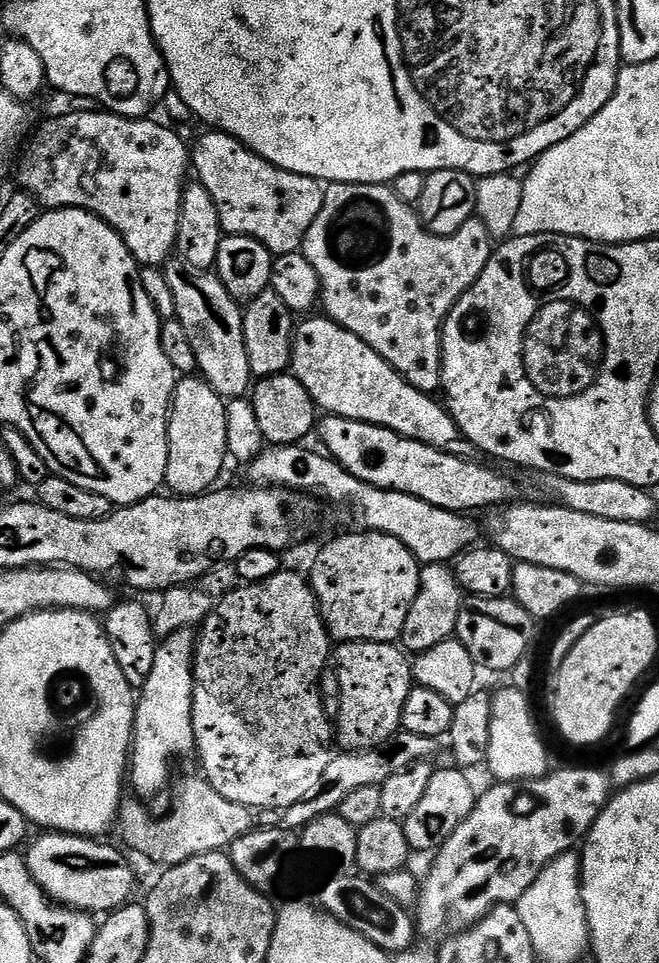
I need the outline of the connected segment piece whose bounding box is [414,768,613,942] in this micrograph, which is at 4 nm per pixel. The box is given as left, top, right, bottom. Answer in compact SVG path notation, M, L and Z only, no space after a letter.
M560 768L557 772L555 769L549 771L548 775L539 776L533 780L496 782L491 786L493 788L489 792L481 791L479 793L470 818L466 818L466 822L462 822L462 826L458 826L458 830L454 830L454 834L450 834L448 841L435 853L434 859L436 861L433 862L432 869L428 872L428 877L423 877L420 886L420 897L416 900L414 909L414 928L418 933L419 939L421 936L424 940L443 941L449 934L462 932L465 928L475 926L492 908L496 908L500 904L515 905L516 901L522 898L522 894L526 894L526 890L530 890L534 878L538 878L538 874L542 874L542 870L549 862L554 858L558 858L564 852L573 851L587 837L588 831L592 829L592 824L600 817L600 812L604 809L605 804L608 803L610 793L613 791L609 773L607 771L599 772L596 768Z

